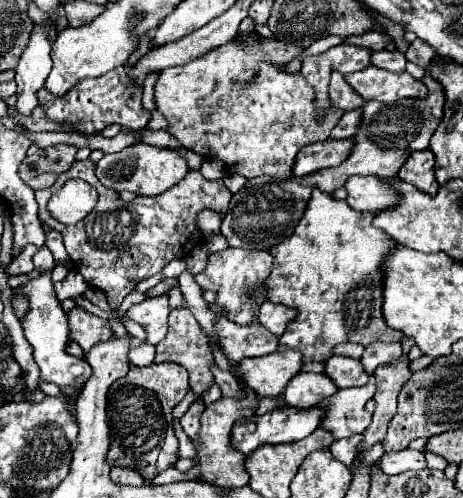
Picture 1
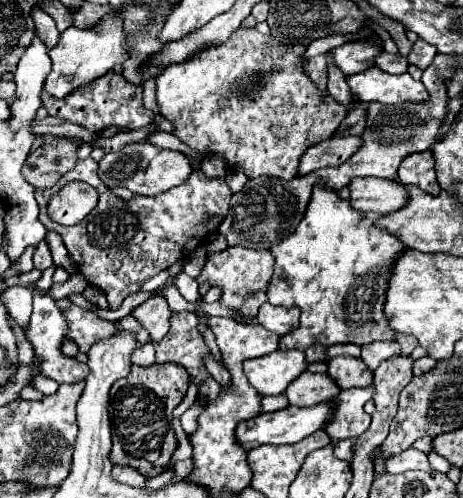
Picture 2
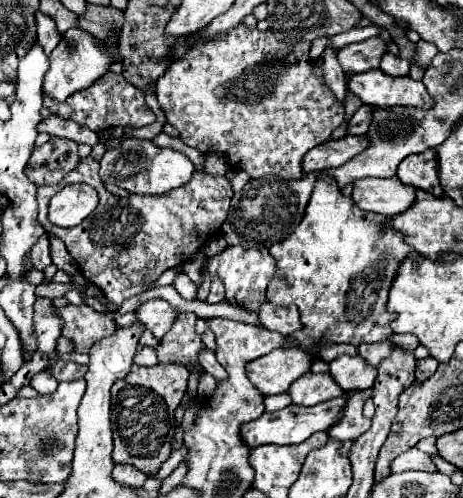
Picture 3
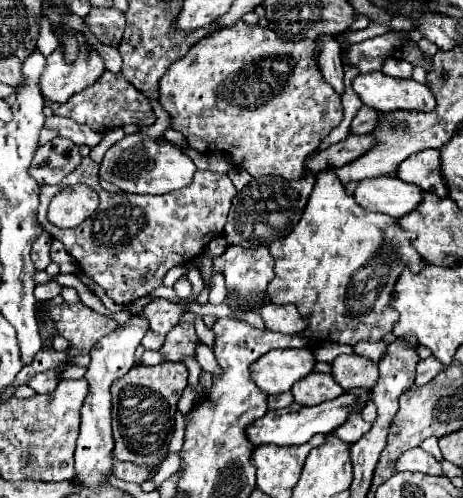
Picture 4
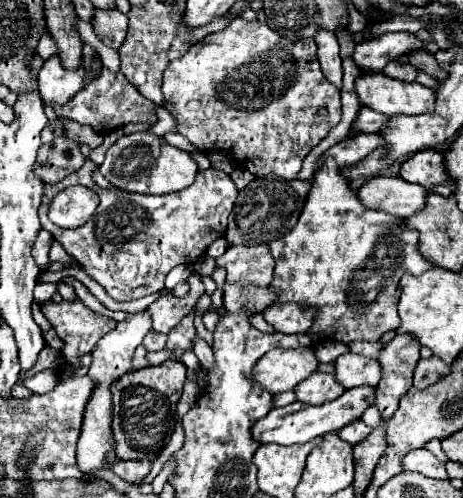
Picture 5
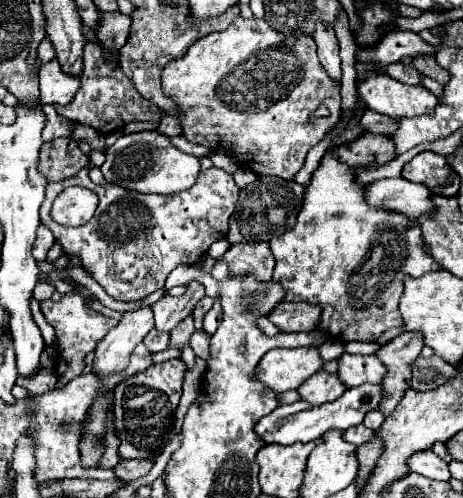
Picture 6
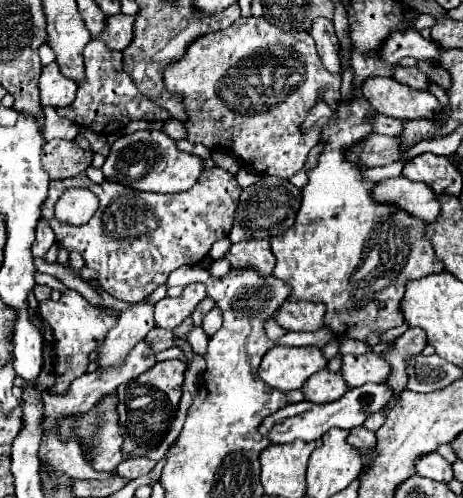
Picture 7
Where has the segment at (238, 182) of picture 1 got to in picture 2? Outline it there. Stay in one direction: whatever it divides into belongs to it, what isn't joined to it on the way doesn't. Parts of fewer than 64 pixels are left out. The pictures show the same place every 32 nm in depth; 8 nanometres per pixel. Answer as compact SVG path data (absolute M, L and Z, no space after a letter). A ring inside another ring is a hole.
M228 172L226 176L224 176L224 180L226 180L226 184L228 184L228 188L232 190L232 192L238 192L244 184L246 184L246 176L244 174L240 174L240 172Z

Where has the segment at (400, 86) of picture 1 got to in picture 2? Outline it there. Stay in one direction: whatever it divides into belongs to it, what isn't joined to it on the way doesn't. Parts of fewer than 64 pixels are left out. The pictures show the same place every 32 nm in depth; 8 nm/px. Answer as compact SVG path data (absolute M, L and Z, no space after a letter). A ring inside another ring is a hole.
M372 66L364 72L346 76L350 90L362 102L380 102L380 104L398 104L398 102L424 102L428 100L428 90L422 82L414 80L408 72L392 76L382 72L378 66Z

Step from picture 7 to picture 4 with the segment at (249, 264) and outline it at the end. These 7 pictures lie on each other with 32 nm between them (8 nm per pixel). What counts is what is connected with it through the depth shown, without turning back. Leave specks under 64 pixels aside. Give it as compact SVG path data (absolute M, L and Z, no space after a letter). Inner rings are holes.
M228 246L224 254L214 258L212 272L224 276L228 292L236 292L238 298L250 300L252 296L266 294L266 286L274 278L274 260L266 246Z

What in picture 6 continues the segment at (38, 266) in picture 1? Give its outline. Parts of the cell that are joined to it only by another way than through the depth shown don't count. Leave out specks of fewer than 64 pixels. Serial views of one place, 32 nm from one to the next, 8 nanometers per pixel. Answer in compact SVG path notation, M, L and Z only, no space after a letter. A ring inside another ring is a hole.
M40 226L38 228L38 238L36 238L34 248L32 248L32 256L36 258L36 262L46 262L46 254L48 254L52 244L54 244L52 232L46 226Z

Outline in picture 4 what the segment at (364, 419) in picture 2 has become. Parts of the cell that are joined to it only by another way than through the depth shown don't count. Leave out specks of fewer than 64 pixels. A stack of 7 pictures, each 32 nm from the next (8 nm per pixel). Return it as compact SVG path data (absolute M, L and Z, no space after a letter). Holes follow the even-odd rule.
M352 412L352 416L348 416L348 420L340 426L340 428L336 428L336 436L342 440L342 442L348 442L348 444L354 444L360 436L364 436L368 430L372 428L372 424L368 424L368 422L364 422L362 420L362 414L360 412Z

